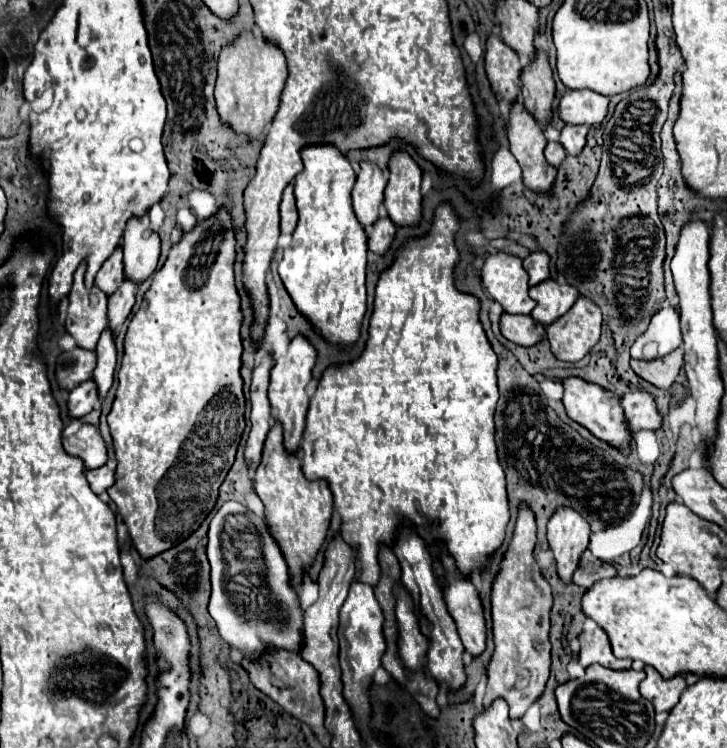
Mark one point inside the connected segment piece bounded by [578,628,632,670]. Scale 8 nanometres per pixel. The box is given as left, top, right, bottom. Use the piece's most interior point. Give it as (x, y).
(595, 648)

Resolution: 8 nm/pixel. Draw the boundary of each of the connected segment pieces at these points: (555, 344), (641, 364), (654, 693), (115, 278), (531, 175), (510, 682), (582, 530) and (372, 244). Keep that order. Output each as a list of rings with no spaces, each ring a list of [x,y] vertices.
[[[578,298],[568,314],[546,328],[554,356],[566,362],[582,360],[600,340],[600,326],[600,308],[588,298]]]
[[[678,348],[672,354],[668,354],[664,358],[650,360],[650,362],[646,362],[646,360],[630,360],[630,366],[646,382],[650,382],[650,384],[654,384],[654,386],[658,386],[662,390],[668,390],[674,384],[678,372],[682,368],[682,356],[684,356],[684,350]]]
[[[646,666],[644,672],[646,678],[640,682],[640,694],[654,704],[656,712],[670,712],[686,688],[684,676],[672,676],[672,680],[664,680],[664,676],[660,676],[660,672],[656,672],[652,666]]]
[[[120,246],[112,252],[112,258],[108,258],[102,268],[98,270],[96,274],[96,286],[100,290],[104,290],[106,294],[112,294],[120,282],[124,280],[124,268],[122,268],[122,252],[120,252]]]
[[[516,104],[510,108],[510,128],[508,128],[510,152],[522,168],[524,186],[532,192],[552,192],[552,180],[556,180],[556,168],[544,158],[546,138],[540,124]]]
[[[520,504],[518,520],[508,550],[502,556],[500,570],[492,582],[492,626],[494,654],[488,664],[488,688],[484,704],[504,696],[510,706],[510,718],[522,718],[528,706],[542,694],[550,676],[550,610],[552,588],[534,560],[536,518],[528,504]]]
[[[556,508],[548,520],[548,544],[554,552],[558,574],[570,582],[580,554],[588,548],[590,524],[574,508]]]
[[[382,216],[380,220],[376,220],[376,224],[372,224],[372,228],[366,228],[366,236],[368,236],[368,248],[376,254],[384,254],[390,248],[394,236],[392,220],[388,216]]]

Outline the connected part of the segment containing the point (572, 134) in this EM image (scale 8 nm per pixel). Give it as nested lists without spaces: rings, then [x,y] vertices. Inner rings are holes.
[[[564,126],[560,134],[560,144],[566,148],[568,154],[576,156],[576,152],[580,152],[580,148],[584,148],[586,144],[588,130],[588,126]]]

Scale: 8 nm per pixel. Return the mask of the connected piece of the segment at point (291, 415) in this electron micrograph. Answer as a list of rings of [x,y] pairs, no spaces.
[[[296,334],[288,342],[286,354],[278,356],[272,370],[270,370],[270,404],[272,404],[272,416],[282,422],[284,426],[284,444],[290,452],[296,452],[300,448],[302,432],[304,432],[304,418],[308,412],[310,396],[306,392],[308,382],[312,380],[312,368],[316,364],[316,348],[304,334]]]

